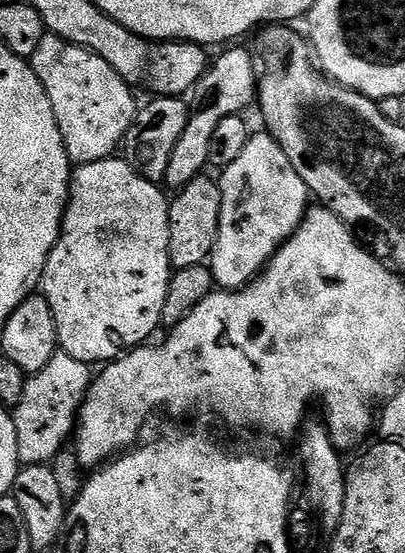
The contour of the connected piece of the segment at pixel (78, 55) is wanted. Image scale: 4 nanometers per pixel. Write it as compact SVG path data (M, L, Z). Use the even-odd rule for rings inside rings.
M53 34L42 39L28 63L52 102L52 114L56 114L56 126L60 126L71 165L111 159L117 153L114 151L123 147L136 115L133 91L126 79L100 54Z

